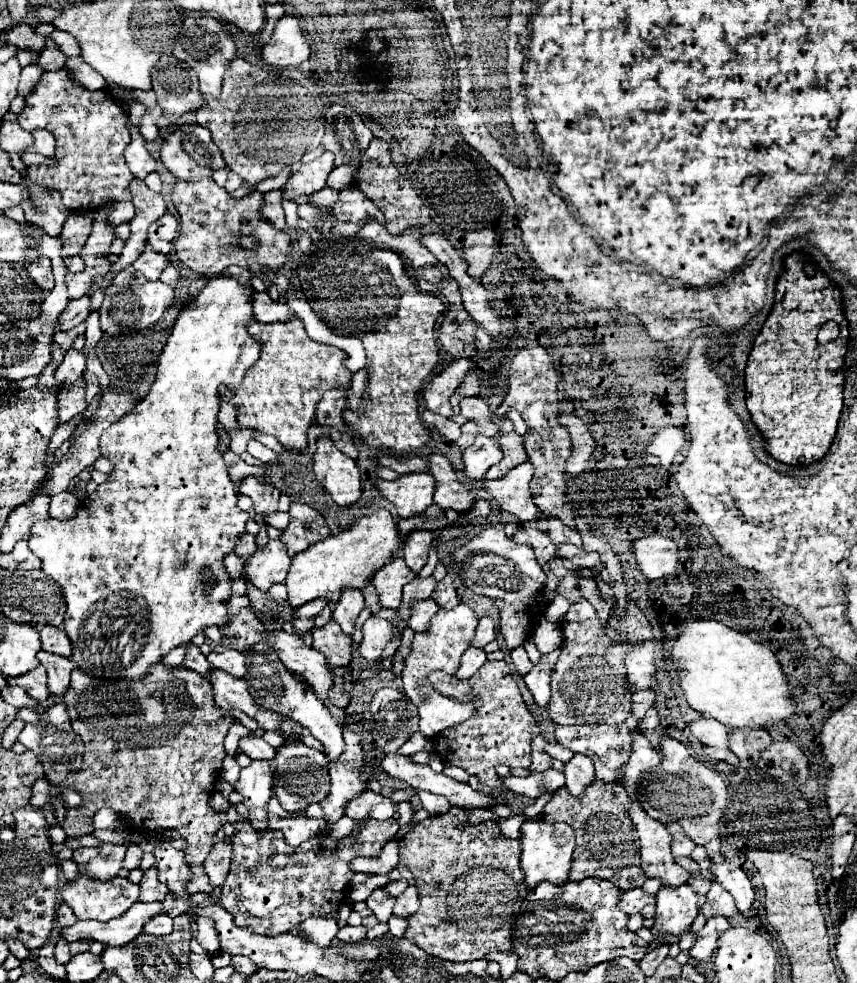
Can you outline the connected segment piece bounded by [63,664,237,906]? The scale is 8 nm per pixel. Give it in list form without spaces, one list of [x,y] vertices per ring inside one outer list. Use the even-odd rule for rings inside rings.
[[[155,664],[155,668],[147,670],[143,680],[101,682],[99,678],[87,676],[75,668],[71,672],[71,684],[65,692],[65,704],[71,716],[71,728],[81,736],[85,746],[79,772],[65,780],[65,788],[79,792],[83,798],[79,808],[69,808],[65,804],[65,834],[69,838],[81,838],[95,832],[93,816],[101,808],[111,808],[119,816],[129,818],[131,826],[139,832],[177,830],[177,834],[187,842],[183,852],[193,874],[187,884],[187,892],[203,892],[213,900],[213,904],[221,906],[221,900],[213,898],[213,886],[203,872],[203,860],[207,858],[211,844],[215,844],[215,834],[221,828],[221,816],[215,814],[207,802],[221,776],[221,762],[225,758],[223,740],[237,718],[215,708],[213,688],[207,678],[187,668],[167,668],[163,664]]]

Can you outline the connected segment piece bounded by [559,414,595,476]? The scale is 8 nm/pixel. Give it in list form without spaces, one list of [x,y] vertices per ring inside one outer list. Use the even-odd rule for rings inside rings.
[[[561,414],[559,426],[565,426],[567,432],[571,434],[571,456],[567,458],[565,474],[579,476],[595,450],[595,440],[589,432],[589,426],[583,424],[583,420],[573,414]]]

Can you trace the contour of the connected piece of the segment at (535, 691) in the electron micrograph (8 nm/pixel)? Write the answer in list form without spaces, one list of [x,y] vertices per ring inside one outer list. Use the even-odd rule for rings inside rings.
[[[558,649],[551,652],[551,654],[547,654],[547,656],[543,656],[541,662],[535,664],[531,668],[531,672],[525,676],[525,684],[531,690],[537,706],[541,706],[541,708],[549,704],[549,698],[551,698],[551,686],[549,686],[551,684],[551,672],[553,672],[553,664],[557,662],[560,653],[561,650]]]

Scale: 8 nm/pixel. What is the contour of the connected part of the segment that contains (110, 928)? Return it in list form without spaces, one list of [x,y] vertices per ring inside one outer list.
[[[135,902],[121,918],[115,918],[111,922],[99,922],[99,920],[85,920],[77,922],[69,928],[61,928],[59,938],[65,942],[75,940],[93,940],[107,946],[125,946],[131,940],[135,940],[143,932],[143,924],[151,920],[151,916],[163,914],[161,902]]]

